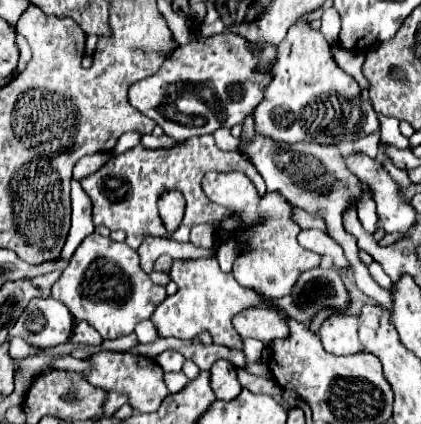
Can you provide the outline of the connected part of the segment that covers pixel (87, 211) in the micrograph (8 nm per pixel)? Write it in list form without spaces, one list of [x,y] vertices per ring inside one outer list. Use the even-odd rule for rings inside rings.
[[[72,178],[72,226],[68,232],[68,240],[66,246],[62,250],[62,258],[70,258],[74,254],[74,250],[80,246],[80,242],[94,232],[94,224],[92,224],[92,202],[86,196],[86,192],[82,190],[82,186],[78,184],[78,180]]]

